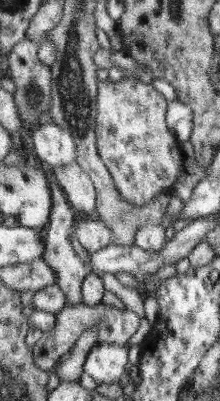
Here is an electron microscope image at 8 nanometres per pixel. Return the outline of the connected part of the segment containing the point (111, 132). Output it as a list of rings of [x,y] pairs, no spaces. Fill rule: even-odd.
[[[108,78],[106,81],[98,81],[96,101],[98,115],[95,133],[98,154],[109,170],[119,195],[133,206],[142,206],[159,193],[173,189],[177,177],[183,171],[183,153],[177,145],[177,136],[166,122],[169,103],[165,97],[152,84],[142,83],[135,78],[123,78],[116,83]]]

